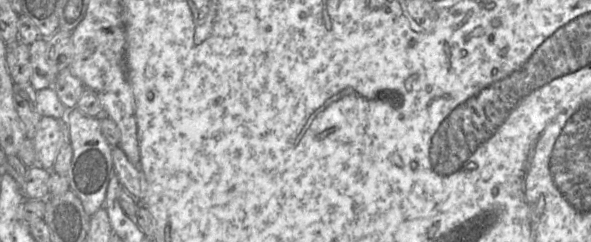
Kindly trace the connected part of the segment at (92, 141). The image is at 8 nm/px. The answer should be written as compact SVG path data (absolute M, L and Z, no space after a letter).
M77 107L71 108L66 114L73 156L67 178L70 190L81 200L84 210L92 216L104 204L107 188L114 173L111 149L100 129L100 118L90 117Z

